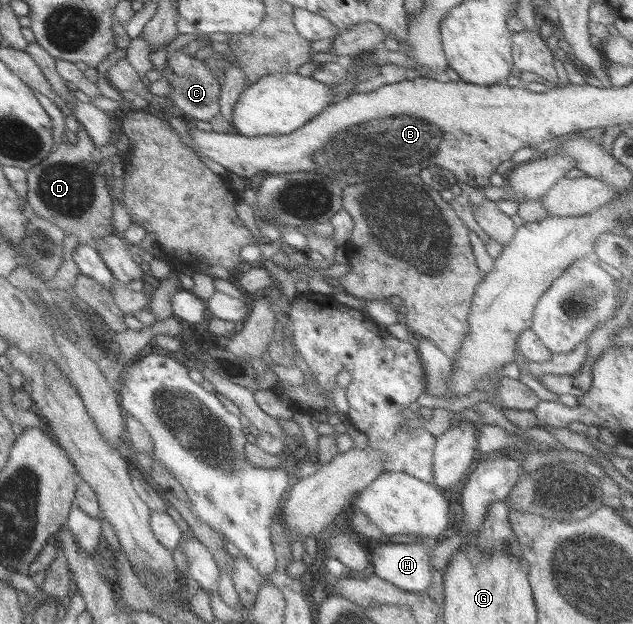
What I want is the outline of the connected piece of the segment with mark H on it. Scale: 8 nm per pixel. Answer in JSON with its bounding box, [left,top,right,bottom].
[369,545,432,593]

